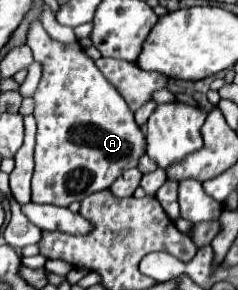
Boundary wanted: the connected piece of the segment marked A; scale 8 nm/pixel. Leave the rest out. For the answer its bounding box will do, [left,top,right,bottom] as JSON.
[27,20,145,206]

